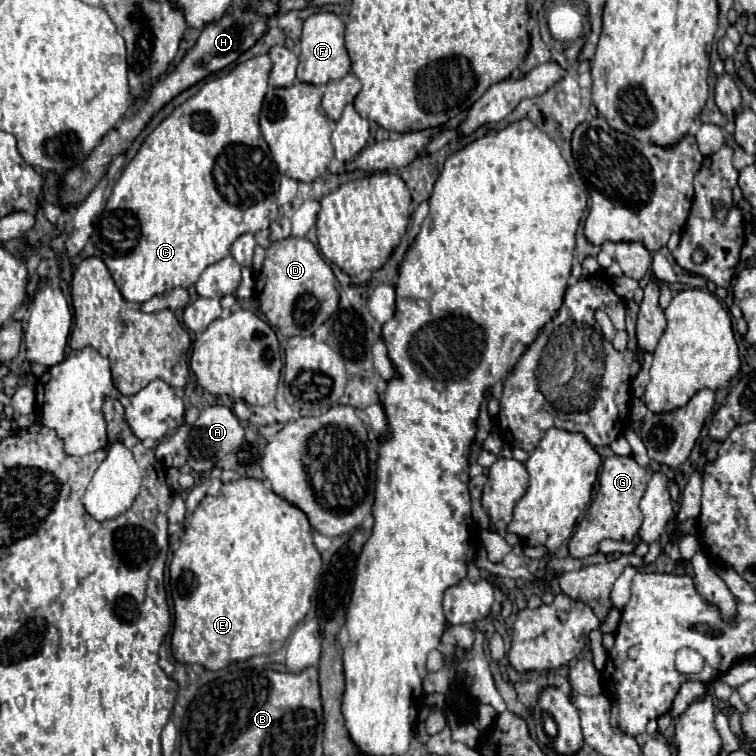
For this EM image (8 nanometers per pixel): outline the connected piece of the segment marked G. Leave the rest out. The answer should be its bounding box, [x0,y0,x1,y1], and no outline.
[568,456,652,558]

